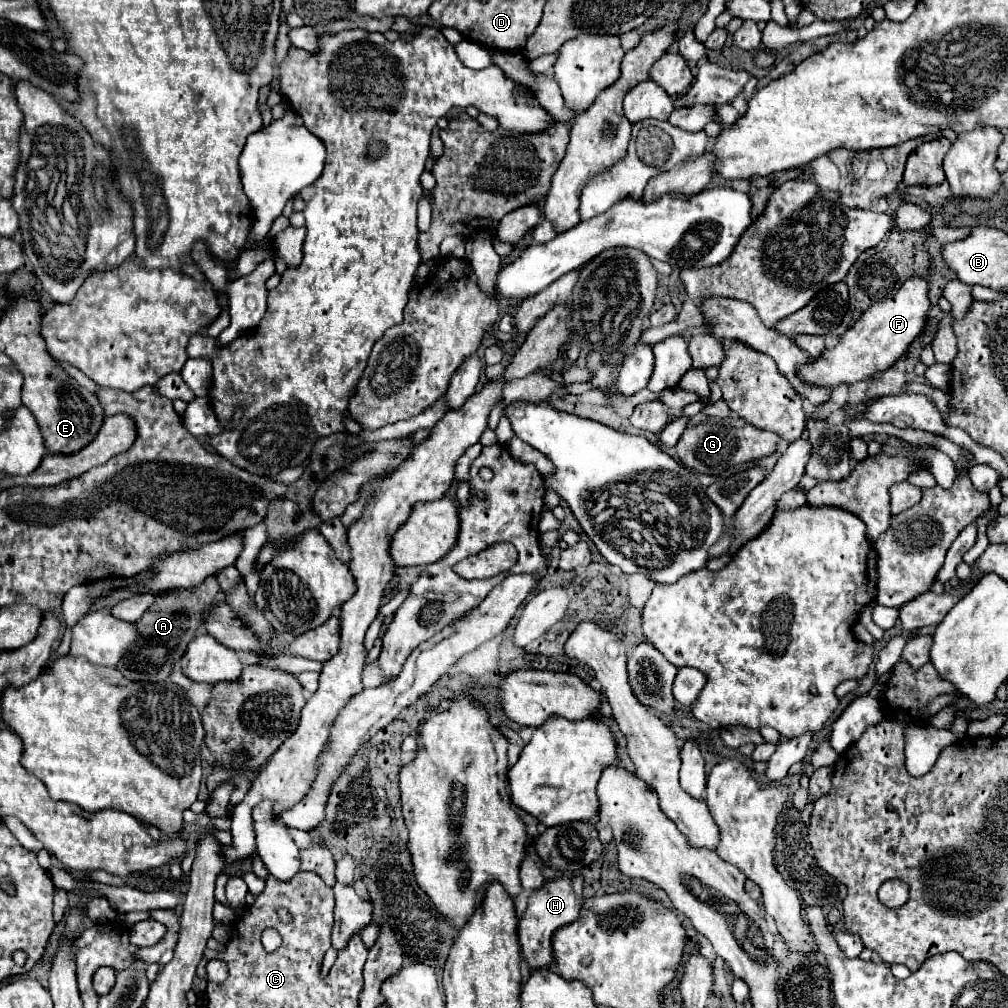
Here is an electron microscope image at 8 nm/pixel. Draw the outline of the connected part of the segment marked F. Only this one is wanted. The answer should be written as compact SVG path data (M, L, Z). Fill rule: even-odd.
M912 277L902 283L894 297L870 305L860 319L842 335L834 349L826 349L818 359L798 369L798 377L810 385L836 387L840 383L856 383L868 379L876 371L890 369L908 349L908 345L922 333L930 309L930 283L924 277Z

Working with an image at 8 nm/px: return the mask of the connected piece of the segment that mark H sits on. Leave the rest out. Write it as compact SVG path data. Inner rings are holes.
M572 875L572 877L562 877L556 881L550 881L542 885L542 889L532 891L528 899L528 909L524 917L518 921L518 941L522 947L522 957L528 963L528 969L550 969L554 955L552 955L552 935L570 923L578 919L578 913L582 909L584 897L582 897L582 877Z

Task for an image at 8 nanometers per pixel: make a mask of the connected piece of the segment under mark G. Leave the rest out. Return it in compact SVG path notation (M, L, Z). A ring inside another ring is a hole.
M708 417L700 425L686 427L686 431L682 433L682 437L680 437L678 445L676 445L676 453L678 453L684 467L688 467L688 469L692 469L696 473L718 475L718 471L722 471L722 469L726 469L730 465L748 463L752 459L774 453L778 443L780 443L780 437L776 433L758 429L754 425L748 425L738 417L732 417L732 419Z

